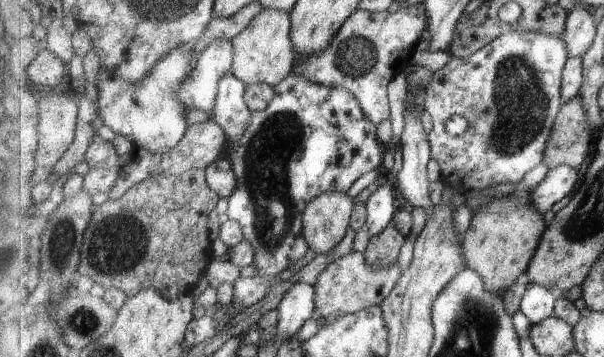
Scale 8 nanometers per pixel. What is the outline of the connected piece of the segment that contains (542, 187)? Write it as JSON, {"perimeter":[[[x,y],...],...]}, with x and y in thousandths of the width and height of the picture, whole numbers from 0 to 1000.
{"perimeter":[[[942,462],[911,473],[896,515],[877,541],[881,574],[897,599],[909,594],[932,552],[950,543],[955,510],[959,482]]]}

